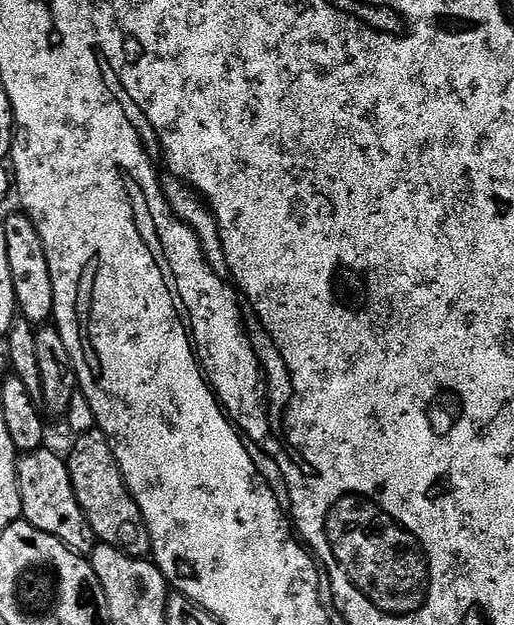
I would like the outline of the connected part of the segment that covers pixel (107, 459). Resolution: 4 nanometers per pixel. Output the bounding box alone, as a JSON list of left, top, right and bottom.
[66,429,152,559]

